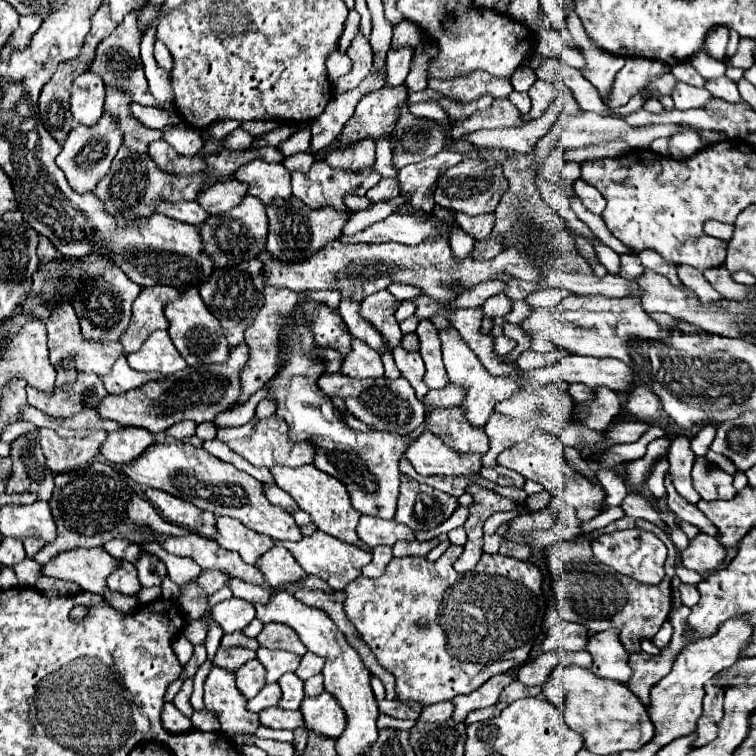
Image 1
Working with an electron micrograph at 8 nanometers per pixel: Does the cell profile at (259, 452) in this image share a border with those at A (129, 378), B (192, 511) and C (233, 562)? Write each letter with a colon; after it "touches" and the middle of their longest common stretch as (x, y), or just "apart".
A: apart
B: apart
C: apart

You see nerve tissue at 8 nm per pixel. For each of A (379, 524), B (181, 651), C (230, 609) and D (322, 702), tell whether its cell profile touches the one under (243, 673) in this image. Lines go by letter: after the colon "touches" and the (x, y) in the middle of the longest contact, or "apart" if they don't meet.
A: apart
B: apart
C: apart
D: apart

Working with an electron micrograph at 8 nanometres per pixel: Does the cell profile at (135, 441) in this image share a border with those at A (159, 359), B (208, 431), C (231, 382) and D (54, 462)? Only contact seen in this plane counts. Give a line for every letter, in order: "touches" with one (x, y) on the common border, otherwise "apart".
A: apart
B: apart
C: touches (139, 427)
D: touches (101, 445)

